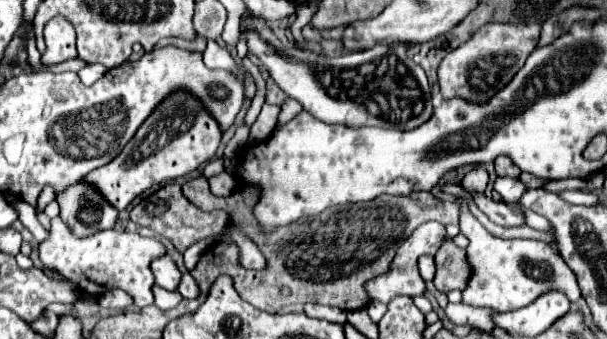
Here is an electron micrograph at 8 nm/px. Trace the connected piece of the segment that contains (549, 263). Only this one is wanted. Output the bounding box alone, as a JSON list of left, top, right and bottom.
[458,200,580,312]

